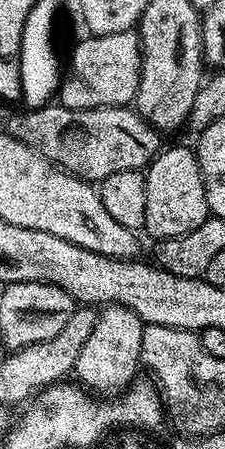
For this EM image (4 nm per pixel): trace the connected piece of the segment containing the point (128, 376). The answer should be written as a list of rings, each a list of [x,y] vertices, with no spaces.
[[[105,305],[97,311],[97,320],[91,329],[91,337],[83,341],[73,361],[73,371],[78,384],[86,388],[98,387],[101,391],[120,393],[134,382],[142,366],[141,350],[146,324],[131,309],[116,305]]]

